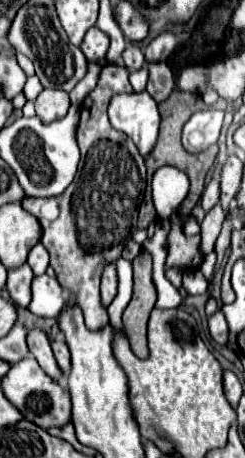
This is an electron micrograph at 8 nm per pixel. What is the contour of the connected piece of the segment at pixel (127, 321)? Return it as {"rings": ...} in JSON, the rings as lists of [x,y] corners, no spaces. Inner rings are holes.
{"rings":[[[143,251],[133,259],[133,267],[135,267],[135,291],[131,303],[123,311],[123,327],[129,337],[133,353],[141,359],[147,359],[149,355],[147,321],[157,301],[157,289],[153,287],[153,279],[151,279],[153,277],[151,255]]]}

